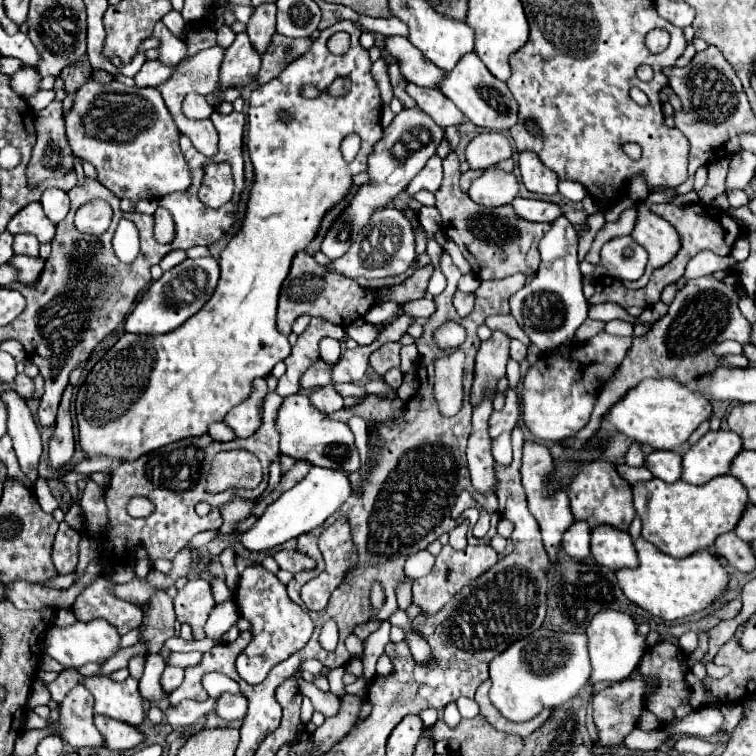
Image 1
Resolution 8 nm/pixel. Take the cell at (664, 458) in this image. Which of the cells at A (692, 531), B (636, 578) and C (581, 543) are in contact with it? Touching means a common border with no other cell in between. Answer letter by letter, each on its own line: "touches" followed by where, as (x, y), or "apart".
A: touches (666, 481)
B: apart
C: apart

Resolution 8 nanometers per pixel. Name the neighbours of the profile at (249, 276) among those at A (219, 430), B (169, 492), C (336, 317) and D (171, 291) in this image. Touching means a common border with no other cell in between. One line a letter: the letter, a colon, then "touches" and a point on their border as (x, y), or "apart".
A: touches (213, 423)
B: touches (164, 446)
C: touches (279, 293)
D: touches (190, 316)

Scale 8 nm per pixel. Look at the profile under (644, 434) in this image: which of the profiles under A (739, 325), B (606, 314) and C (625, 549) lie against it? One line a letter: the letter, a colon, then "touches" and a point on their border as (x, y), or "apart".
A: touches (638, 383)
B: apart
C: apart

